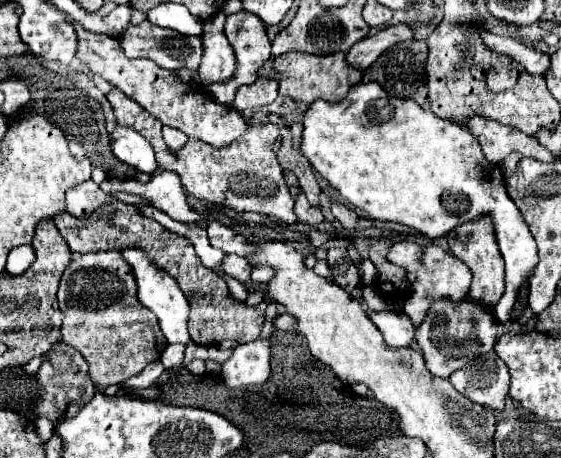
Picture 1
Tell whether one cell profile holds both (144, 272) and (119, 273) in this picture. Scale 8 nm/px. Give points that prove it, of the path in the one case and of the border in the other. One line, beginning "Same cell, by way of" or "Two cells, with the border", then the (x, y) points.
Two cells, with the border (119, 250), (122, 259), (127, 263), (127, 266), (130, 266), (131, 274), (134, 274), (138, 301), (158, 318), (160, 329), (169, 344)

